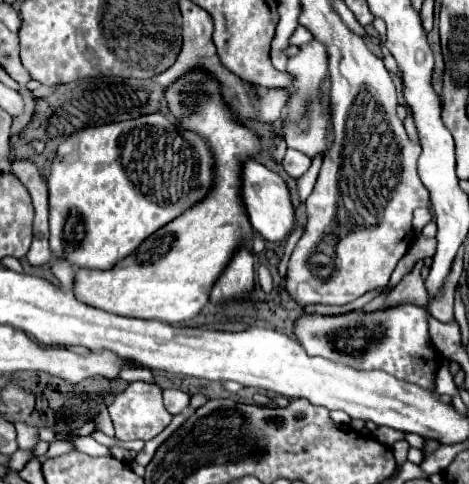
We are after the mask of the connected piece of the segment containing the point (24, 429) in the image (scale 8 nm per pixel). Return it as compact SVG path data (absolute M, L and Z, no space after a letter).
M16 423L16 433L18 433L18 445L22 451L30 451L34 449L34 445L40 441L38 439L38 429L24 425L24 423Z

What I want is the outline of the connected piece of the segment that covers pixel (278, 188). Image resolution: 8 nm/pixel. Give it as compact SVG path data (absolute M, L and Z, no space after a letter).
M246 161L242 177L244 177L244 205L248 205L248 215L250 215L252 227L266 241L284 241L298 225L296 207L292 203L288 183L278 173L270 171L268 167L264 167L258 161Z

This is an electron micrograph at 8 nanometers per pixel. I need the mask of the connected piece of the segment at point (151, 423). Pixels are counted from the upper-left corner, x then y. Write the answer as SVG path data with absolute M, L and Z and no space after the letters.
M142 381L130 383L122 393L118 393L108 411L116 429L116 437L120 441L134 441L134 439L148 441L156 437L172 421L172 415L162 405L162 389L158 385Z

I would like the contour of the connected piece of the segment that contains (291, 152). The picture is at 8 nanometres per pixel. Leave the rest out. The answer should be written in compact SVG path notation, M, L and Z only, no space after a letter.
M288 149L288 151L286 151L286 159L282 161L286 173L288 173L290 177L294 177L294 179L302 177L302 175L308 171L310 163L312 163L312 159L310 159L308 155L304 155L302 151L296 151L296 149Z

